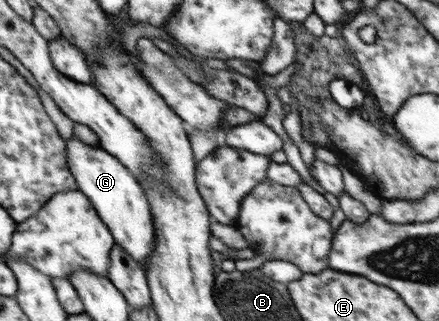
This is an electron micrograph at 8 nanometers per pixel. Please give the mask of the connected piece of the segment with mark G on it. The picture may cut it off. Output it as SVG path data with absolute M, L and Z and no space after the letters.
M73 138L67 141L67 164L79 190L91 201L114 242L140 266L147 265L147 259L154 250L154 221L149 199L137 179L116 157L101 147L90 147Z

